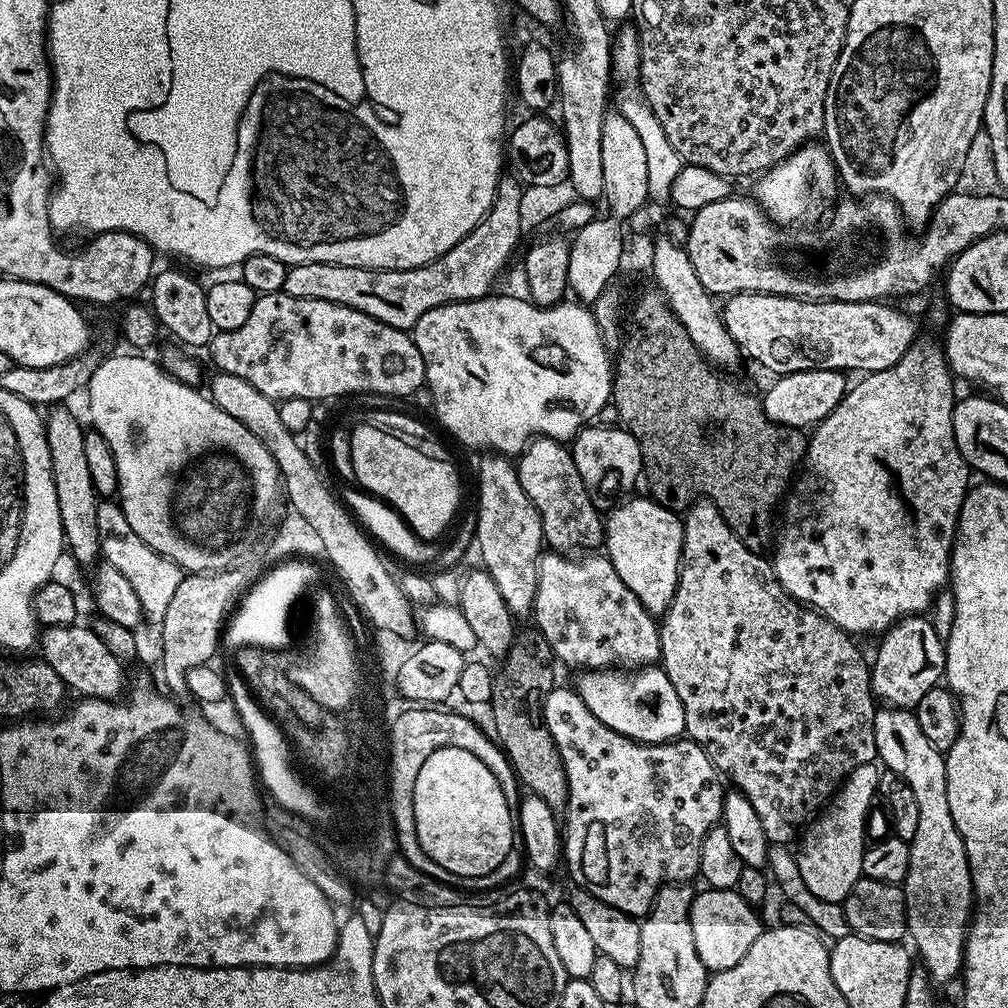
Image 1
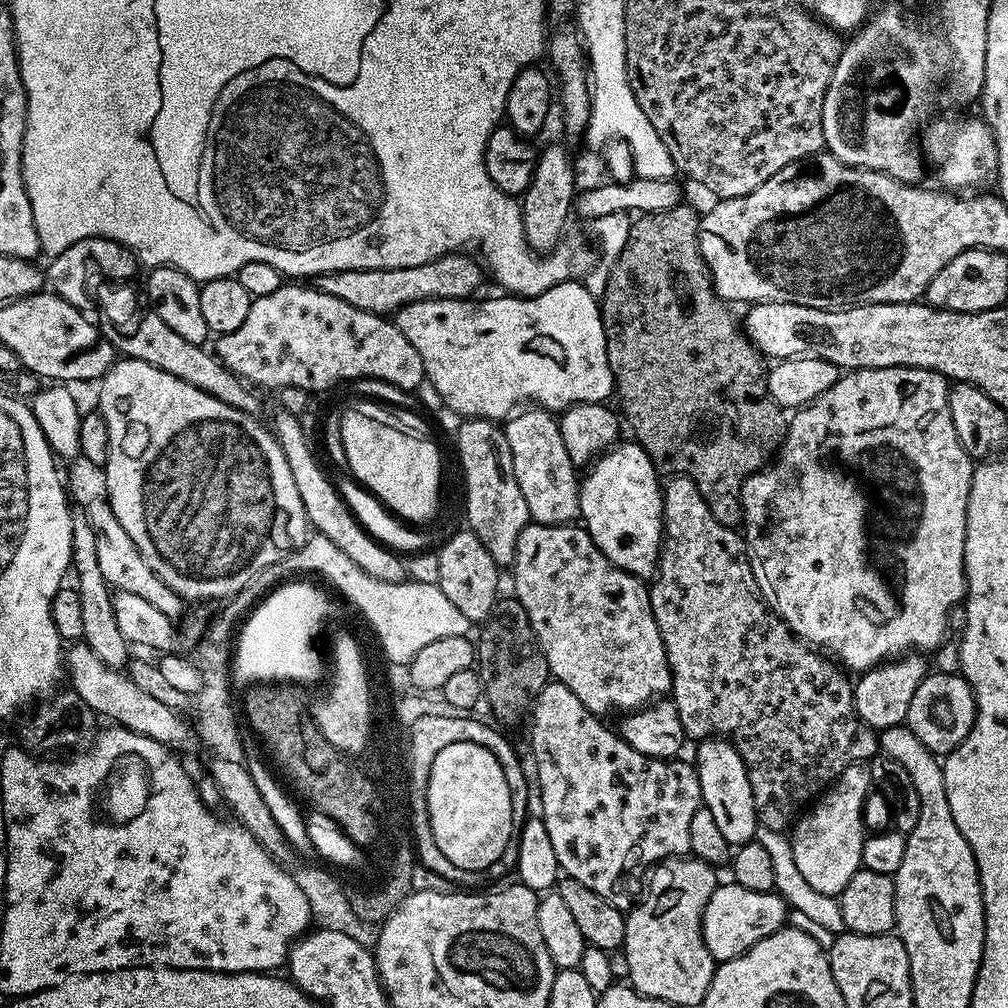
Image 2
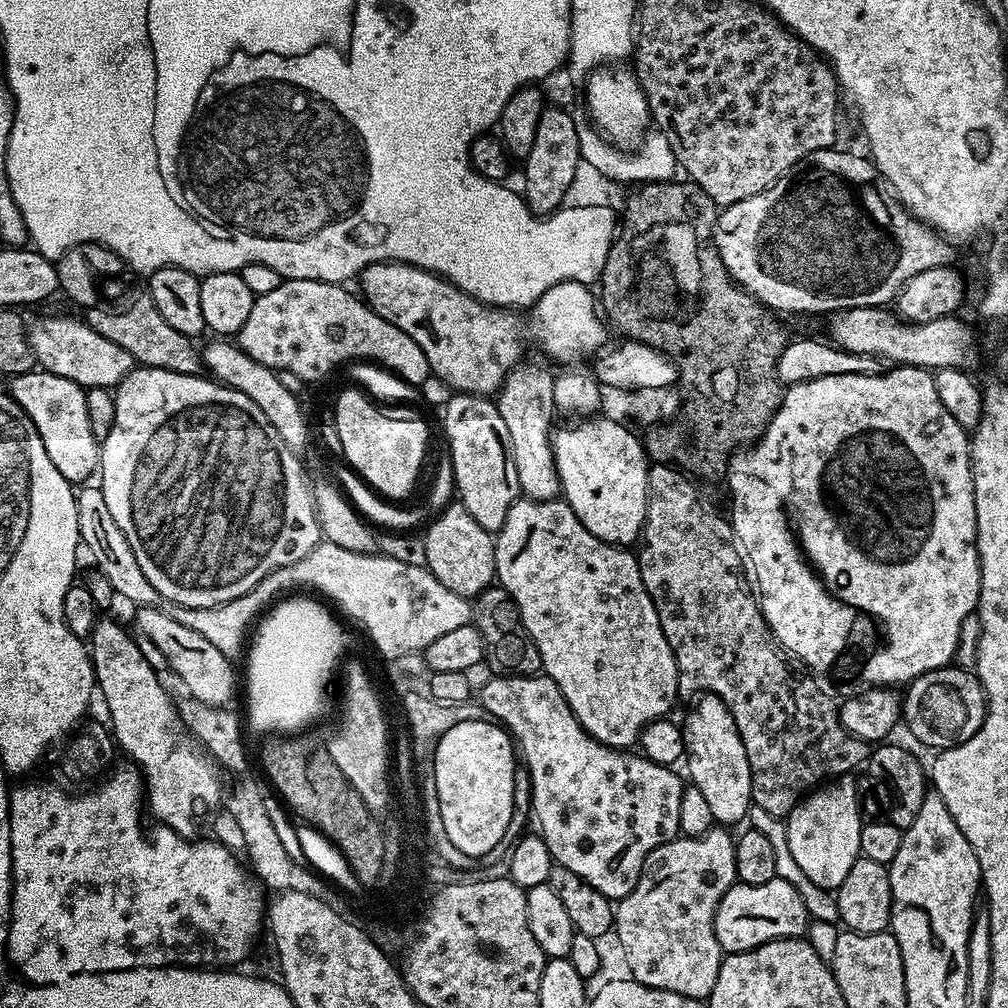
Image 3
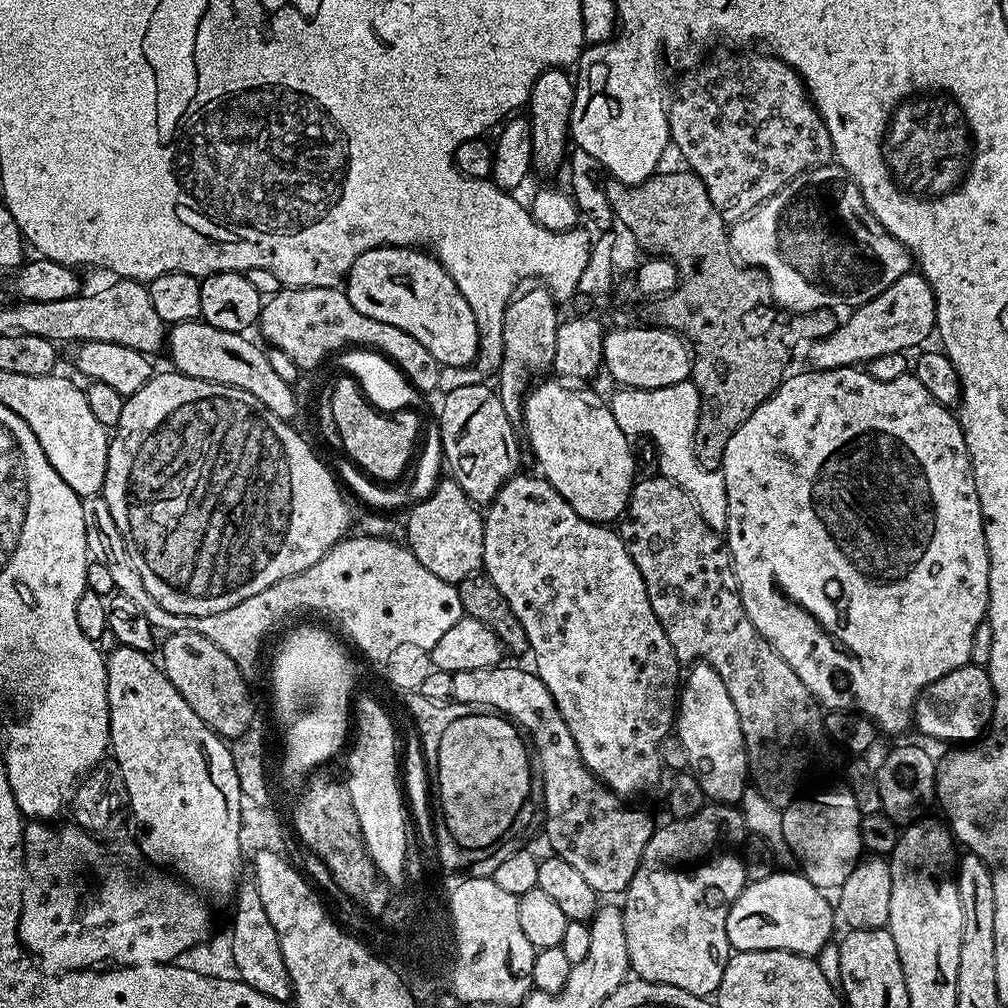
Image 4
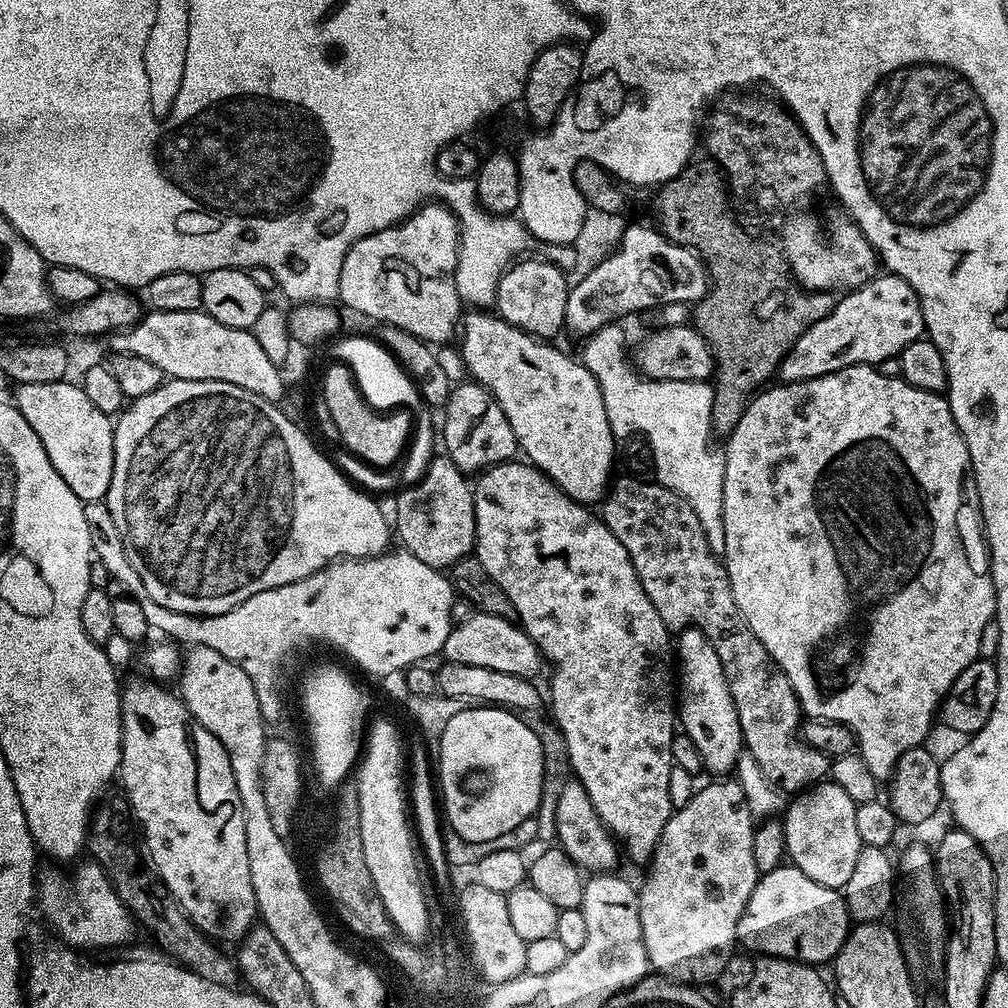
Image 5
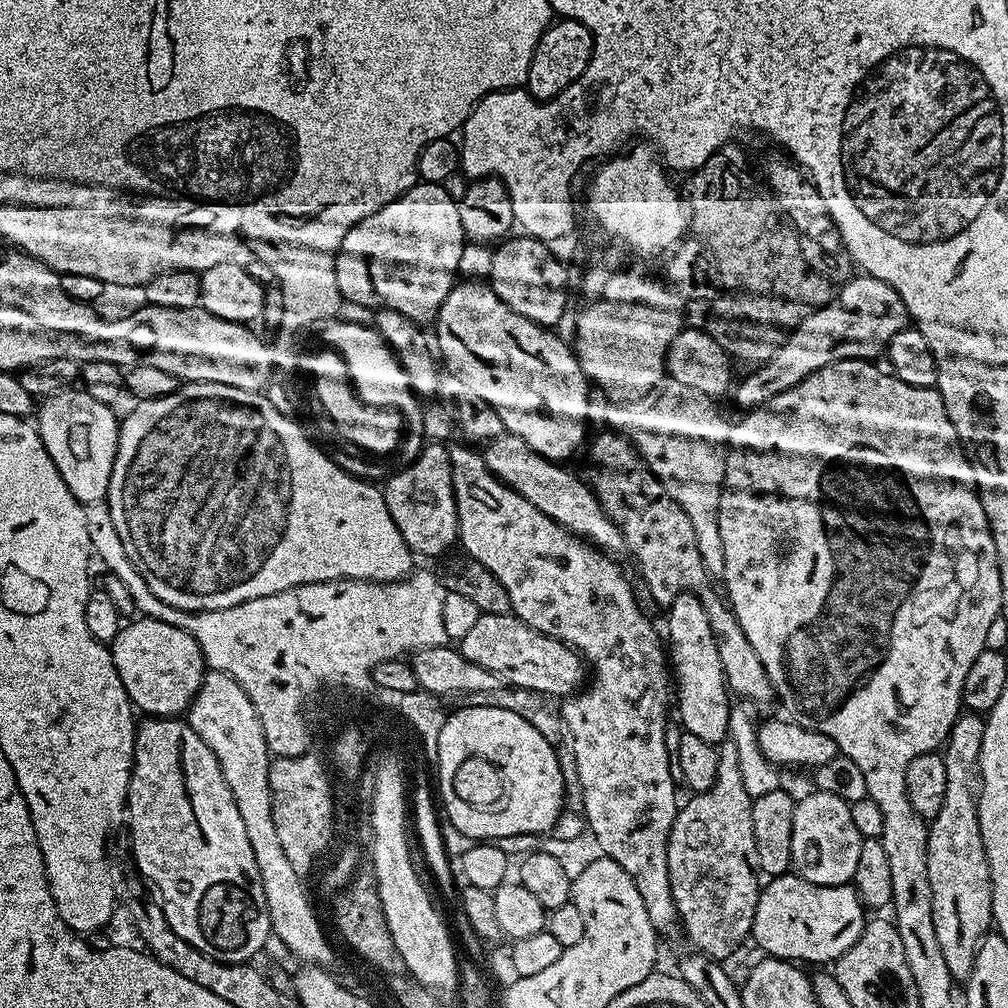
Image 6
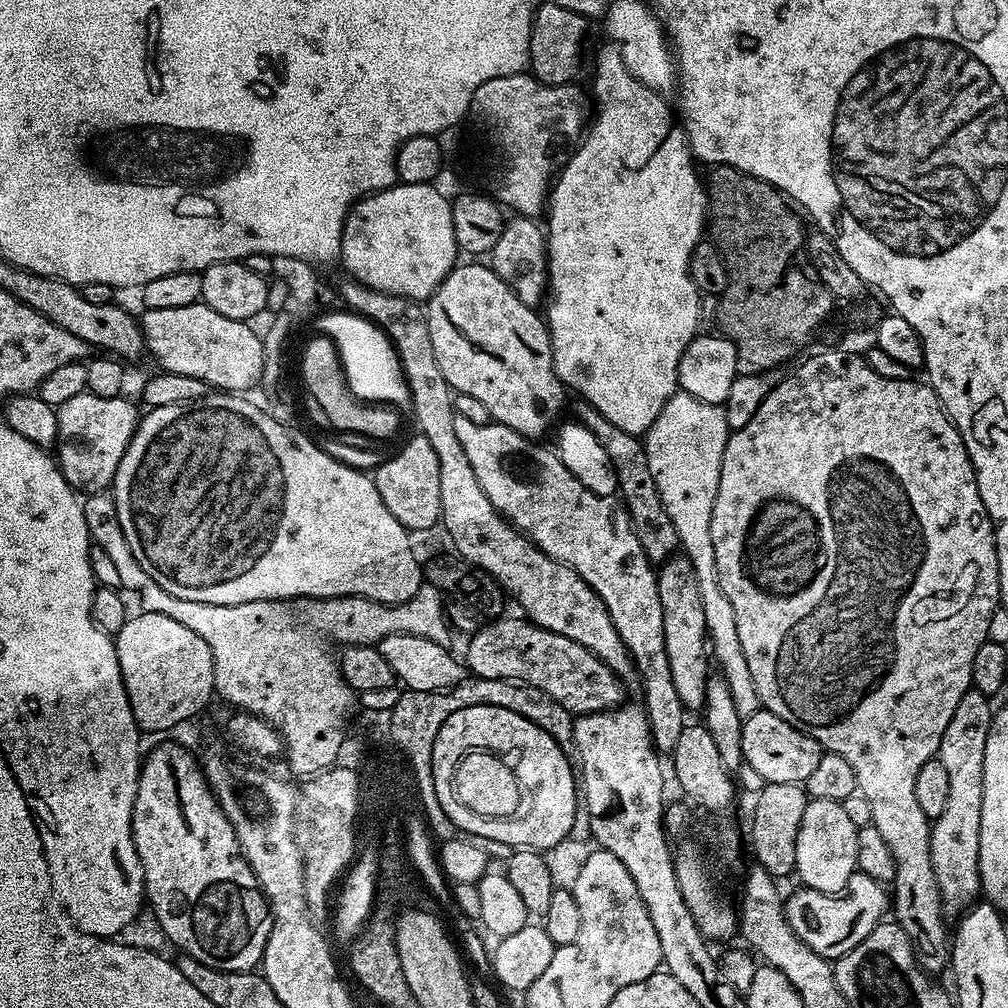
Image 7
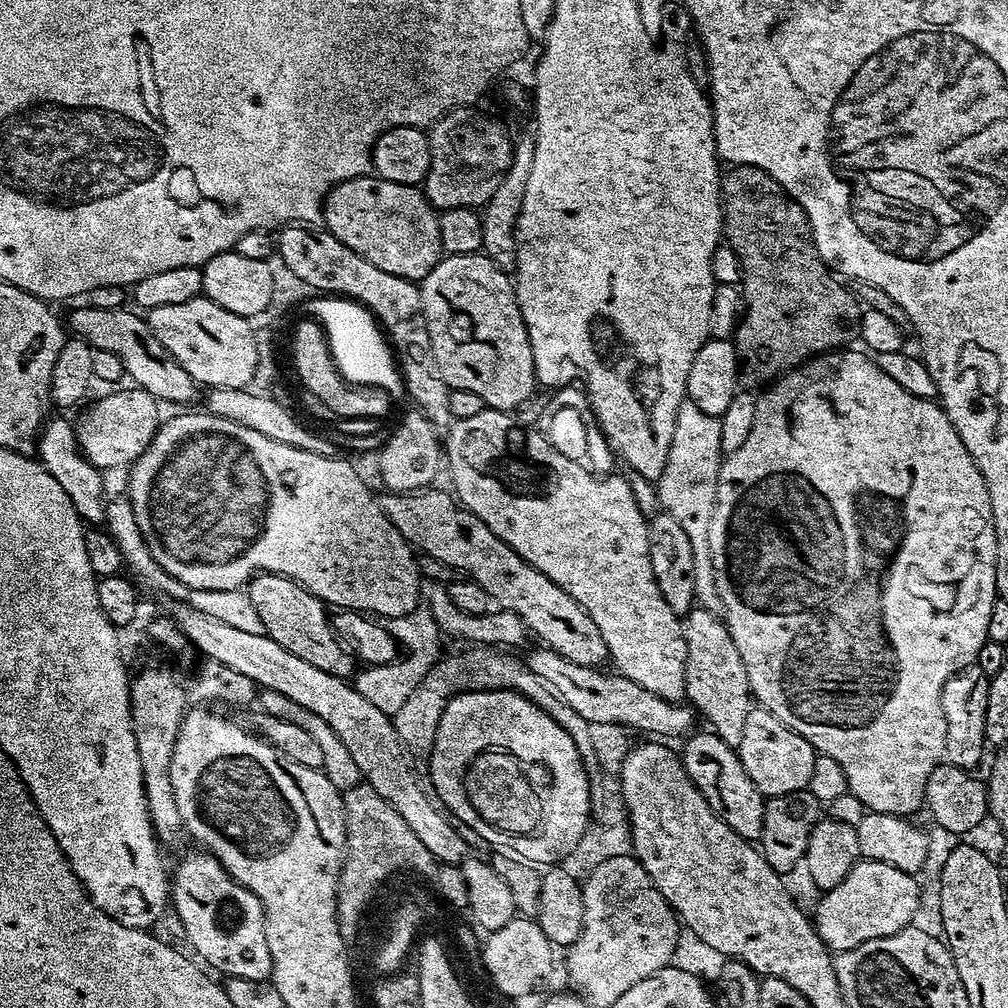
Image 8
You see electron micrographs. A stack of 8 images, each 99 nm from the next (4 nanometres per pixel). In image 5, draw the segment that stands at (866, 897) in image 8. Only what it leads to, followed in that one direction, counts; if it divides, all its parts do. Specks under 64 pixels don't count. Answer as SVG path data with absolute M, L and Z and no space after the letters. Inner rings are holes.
M781 866L763 873L757 879L754 890L750 894L750 902L746 902L746 910L742 918L738 918L736 939L739 947L749 948L752 952L760 952L765 957L779 956L799 960L801 964L821 966L835 961L842 950L850 931L850 917L846 910L843 895L830 886L822 886L814 882L814 878L806 878L802 870L795 866Z

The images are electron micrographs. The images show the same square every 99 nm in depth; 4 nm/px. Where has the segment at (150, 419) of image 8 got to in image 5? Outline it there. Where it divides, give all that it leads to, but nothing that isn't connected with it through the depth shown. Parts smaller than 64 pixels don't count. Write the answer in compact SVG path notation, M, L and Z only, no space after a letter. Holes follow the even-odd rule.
M34 382L17 384L14 406L30 422L34 434L42 442L54 470L74 490L74 494L85 502L100 502L108 495L110 478L114 470L114 424L110 417L98 410L86 398L79 383Z

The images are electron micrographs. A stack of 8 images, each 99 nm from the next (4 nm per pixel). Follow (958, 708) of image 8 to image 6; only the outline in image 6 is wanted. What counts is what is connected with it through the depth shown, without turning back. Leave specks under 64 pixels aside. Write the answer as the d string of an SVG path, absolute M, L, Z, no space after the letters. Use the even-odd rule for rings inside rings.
M965 711L954 722L948 739L942 748L946 762L946 798L942 810L928 824L928 849L926 850L926 874L930 878L932 891L932 913L934 914L934 934L938 934L938 947L953 981L967 981L974 966L974 958L980 943L989 935L992 922L992 879L986 850L982 846L982 834L978 822L978 773L980 771L980 751L985 717L979 712Z

